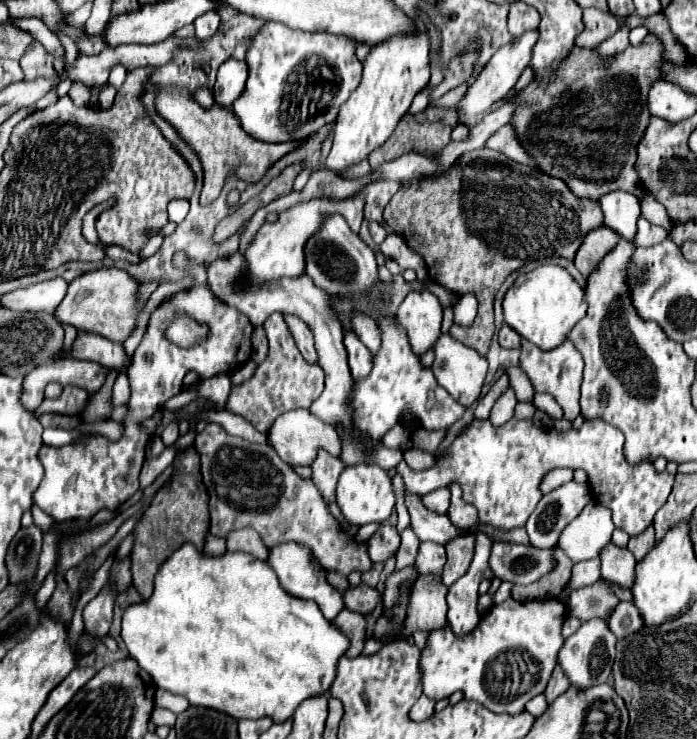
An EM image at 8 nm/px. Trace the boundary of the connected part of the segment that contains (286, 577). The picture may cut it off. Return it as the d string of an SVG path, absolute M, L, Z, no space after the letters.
M287 542L287 544L277 544L275 548L269 550L269 560L267 564L275 570L281 588L297 598L305 598L305 600L313 600L317 602L317 606L323 610L323 616L327 616L329 620L333 620L345 606L343 606L343 596L335 596L335 588L325 580L325 570L319 566L319 562L315 562L315 558L311 556L311 552L295 542Z

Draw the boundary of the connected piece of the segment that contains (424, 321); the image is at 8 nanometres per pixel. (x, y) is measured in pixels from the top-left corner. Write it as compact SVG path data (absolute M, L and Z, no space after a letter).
M411 290L399 306L397 326L403 326L417 356L423 356L441 336L441 304L429 290Z

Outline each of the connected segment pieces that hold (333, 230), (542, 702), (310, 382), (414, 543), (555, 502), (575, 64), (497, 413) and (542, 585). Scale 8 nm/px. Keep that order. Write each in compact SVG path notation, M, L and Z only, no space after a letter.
M335 214L329 216L325 220L323 230L307 242L305 274L315 282L315 286L323 288L331 296L359 296L359 292L367 292L373 286L373 282L377 282L377 262L371 248L357 234L351 232L345 218Z
M541 694L541 696L535 696L535 698L531 698L531 700L527 702L525 710L527 710L529 714L533 714L535 718L537 718L537 716L541 716L541 714L547 710L547 700L545 700L545 696Z
M276 314L273 317L263 324L269 338L269 354L265 362L257 366L251 380L239 386L231 386L229 398L225 402L225 410L243 416L259 432L267 432L271 428L271 422L275 422L275 418L283 412L295 408L309 408L323 392L323 370L317 364L309 364L303 360L283 316L279 318Z
M407 528L407 530L403 532L403 536L401 536L401 546L399 546L397 554L395 554L395 558L397 558L397 570L401 570L401 568L405 568L405 566L413 566L417 548L419 548L417 536Z
M577 482L563 484L551 494L545 494L525 524L531 546L535 548L557 546L561 530L581 514L583 506L589 500L591 500L589 486Z
M647 34L641 46L629 46L621 54L613 56L609 66L601 62L595 50L573 48L555 70L555 74L551 74L545 90L539 86L539 82L531 82L519 92L513 90L507 98L509 102L517 104L511 126L515 128L515 134L525 152L535 160L535 168L547 176L563 180L567 186L571 186L575 196L599 200L607 192L625 190L641 200L647 190L635 172L637 144L641 142L651 118L651 112L647 110L647 94L651 82L663 78L663 74L659 74L659 62L663 62L663 44L655 34Z
M507 388L495 402L493 410L491 410L491 422L493 424L505 424L507 420L513 418L513 410L515 410L515 404L517 404L517 398L515 398L515 392L511 388Z
M559 547L556 548L554 557L559 562L557 570L553 570L547 576L543 576L535 584L515 586L513 588L513 598L515 600L521 600L521 602L523 600L551 600L551 598L557 598L557 594L561 594L563 586L567 584L567 580L571 576L573 564Z

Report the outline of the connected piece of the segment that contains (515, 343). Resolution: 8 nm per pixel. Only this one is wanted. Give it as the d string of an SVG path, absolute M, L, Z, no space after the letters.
M503 326L503 328L499 330L499 344L501 344L503 348L519 348L519 346L521 346L521 336L519 336L515 330Z

